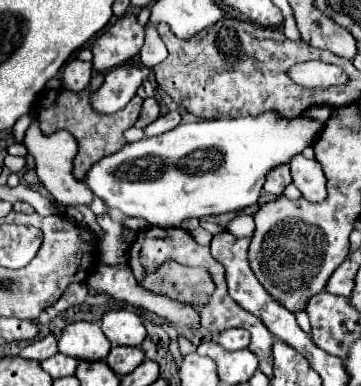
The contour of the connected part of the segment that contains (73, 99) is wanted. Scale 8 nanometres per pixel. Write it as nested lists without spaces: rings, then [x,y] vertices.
[[[94,74],[92,78],[92,88],[84,90],[84,92],[68,92],[68,90],[54,90],[54,92],[42,92],[40,100],[38,100],[38,120],[40,120],[40,128],[44,134],[52,134],[56,130],[68,130],[70,134],[74,134],[74,138],[78,140],[78,156],[74,160],[74,178],[76,180],[84,180],[88,170],[102,160],[104,156],[110,156],[114,152],[118,152],[122,146],[126,146],[126,138],[124,132],[134,126],[138,120],[143,100],[135,95],[132,100],[118,110],[116,114],[100,114],[92,108],[90,104],[90,94],[100,88],[100,84],[104,82],[104,74]]]

